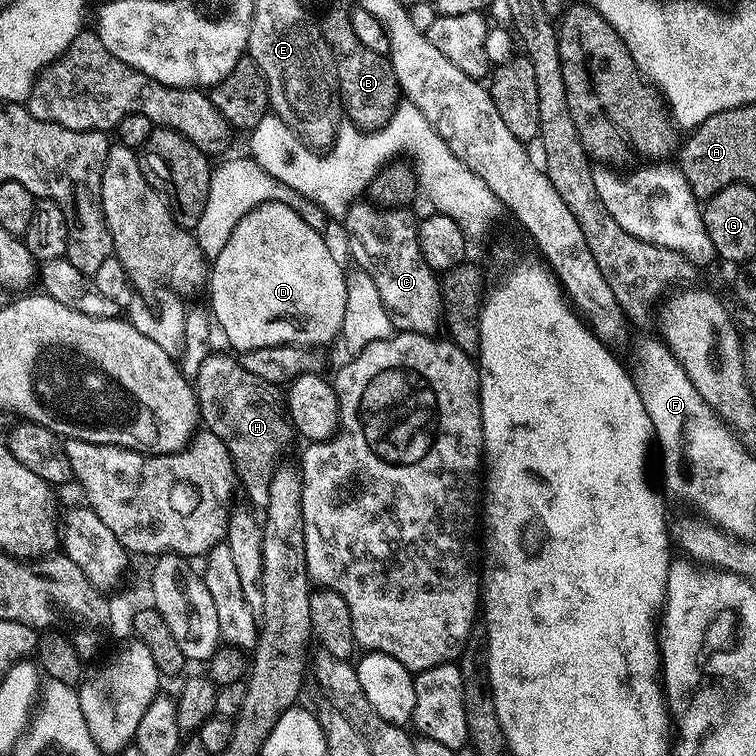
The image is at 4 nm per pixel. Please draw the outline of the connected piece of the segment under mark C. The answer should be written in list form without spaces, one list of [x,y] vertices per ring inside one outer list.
[[[367,202],[351,204],[348,213],[342,217],[344,232],[348,235],[348,252],[359,271],[370,274],[370,282],[378,286],[378,294],[388,311],[393,329],[413,332],[423,336],[436,336],[442,328],[444,300],[440,296],[440,280],[437,273],[422,258],[416,238],[417,221],[412,221],[411,211],[403,208],[377,208]]]

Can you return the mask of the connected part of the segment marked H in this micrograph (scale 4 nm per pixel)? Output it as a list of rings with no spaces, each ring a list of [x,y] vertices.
[[[208,354],[194,369],[196,406],[200,410],[203,427],[218,438],[222,438],[226,450],[232,456],[234,476],[239,487],[241,484],[245,494],[256,503],[256,508],[262,510],[268,501],[270,478],[280,458],[280,451],[284,448],[284,435],[290,432],[290,424],[286,419],[281,389],[270,382],[262,382],[262,378],[256,377],[255,374],[250,374],[250,370],[246,370],[246,366],[242,366],[235,355],[232,356]]]

